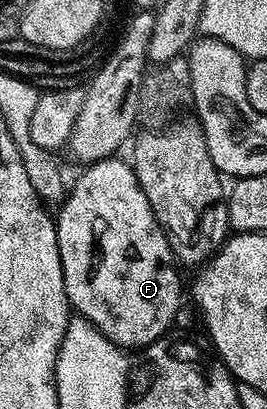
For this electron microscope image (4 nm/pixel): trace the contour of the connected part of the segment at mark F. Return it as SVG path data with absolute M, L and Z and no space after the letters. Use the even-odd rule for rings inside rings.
M118 159L85 165L78 181L71 188L69 185L56 212L60 262L71 309L79 317L90 320L119 348L141 350L169 333L166 331L182 304L182 280L178 277L179 265L170 248L170 237L152 214L152 206L148 206L148 198L140 190L133 167Z

